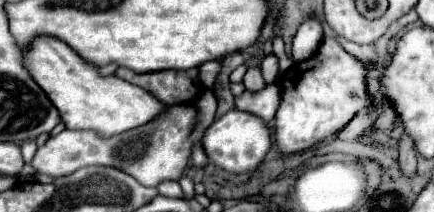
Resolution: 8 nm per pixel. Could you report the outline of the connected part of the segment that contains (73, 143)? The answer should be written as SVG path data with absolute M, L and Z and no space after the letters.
M170 105L168 111L164 111L144 127L118 133L110 139L102 139L94 131L64 129L60 135L50 137L42 147L38 147L30 165L36 173L50 177L64 177L88 165L110 165L120 171L126 171L146 187L158 187L162 181L178 181L192 155L194 141L190 135L196 123L196 115L196 105Z

